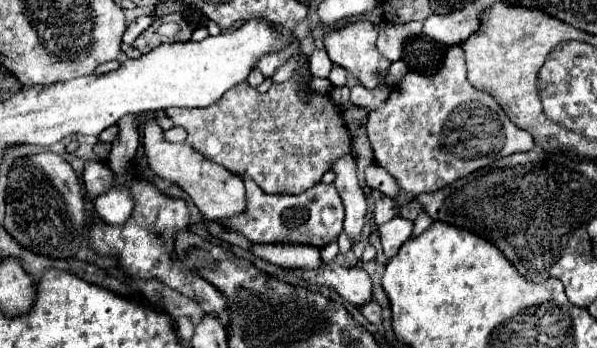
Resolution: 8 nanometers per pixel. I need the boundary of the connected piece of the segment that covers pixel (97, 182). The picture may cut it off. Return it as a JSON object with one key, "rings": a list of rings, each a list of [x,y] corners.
{"rings":[[[102,161],[86,163],[82,181],[90,199],[98,197],[98,193],[102,195],[102,191],[108,191],[112,187],[112,179],[114,179],[114,173],[110,173],[110,167],[106,163]]]}

